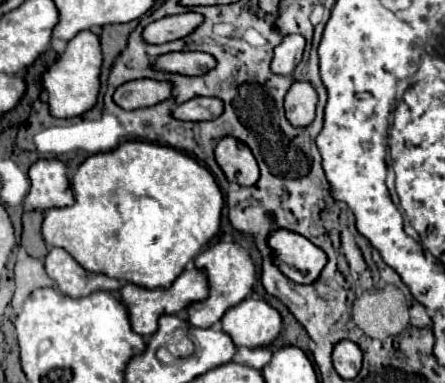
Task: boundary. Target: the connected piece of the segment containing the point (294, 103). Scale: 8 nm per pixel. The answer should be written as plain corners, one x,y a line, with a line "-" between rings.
296,81
290,91
286,93
284,109
286,109
286,119
294,127
306,127
314,121
314,109
316,109
318,95
310,83

